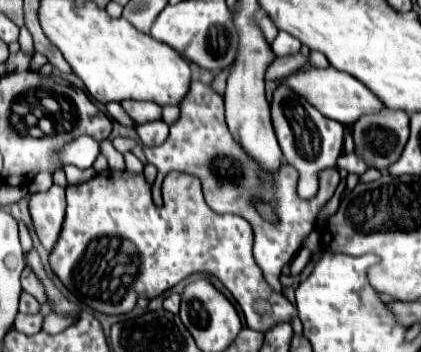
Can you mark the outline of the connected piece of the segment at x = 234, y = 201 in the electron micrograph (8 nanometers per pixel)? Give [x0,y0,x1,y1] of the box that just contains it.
[143,82,339,294]

